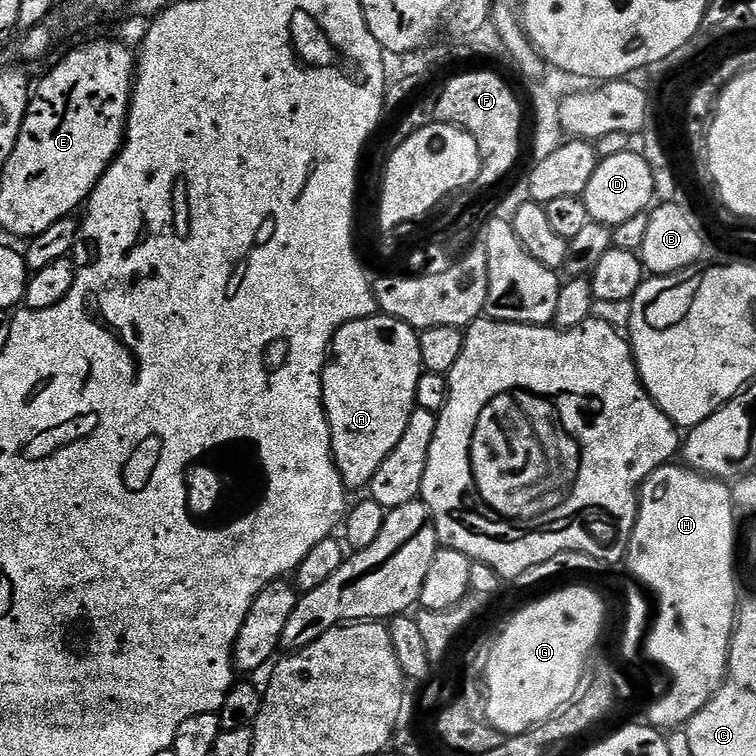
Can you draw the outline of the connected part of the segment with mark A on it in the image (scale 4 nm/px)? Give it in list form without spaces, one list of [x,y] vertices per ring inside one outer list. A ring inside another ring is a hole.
[[[377,314],[354,322],[346,322],[332,336],[328,363],[324,365],[322,390],[324,413],[332,435],[332,461],[336,463],[344,488],[364,488],[371,485],[378,466],[386,462],[390,450],[398,446],[410,414],[417,407],[418,378],[424,373],[420,332],[393,316]]]

